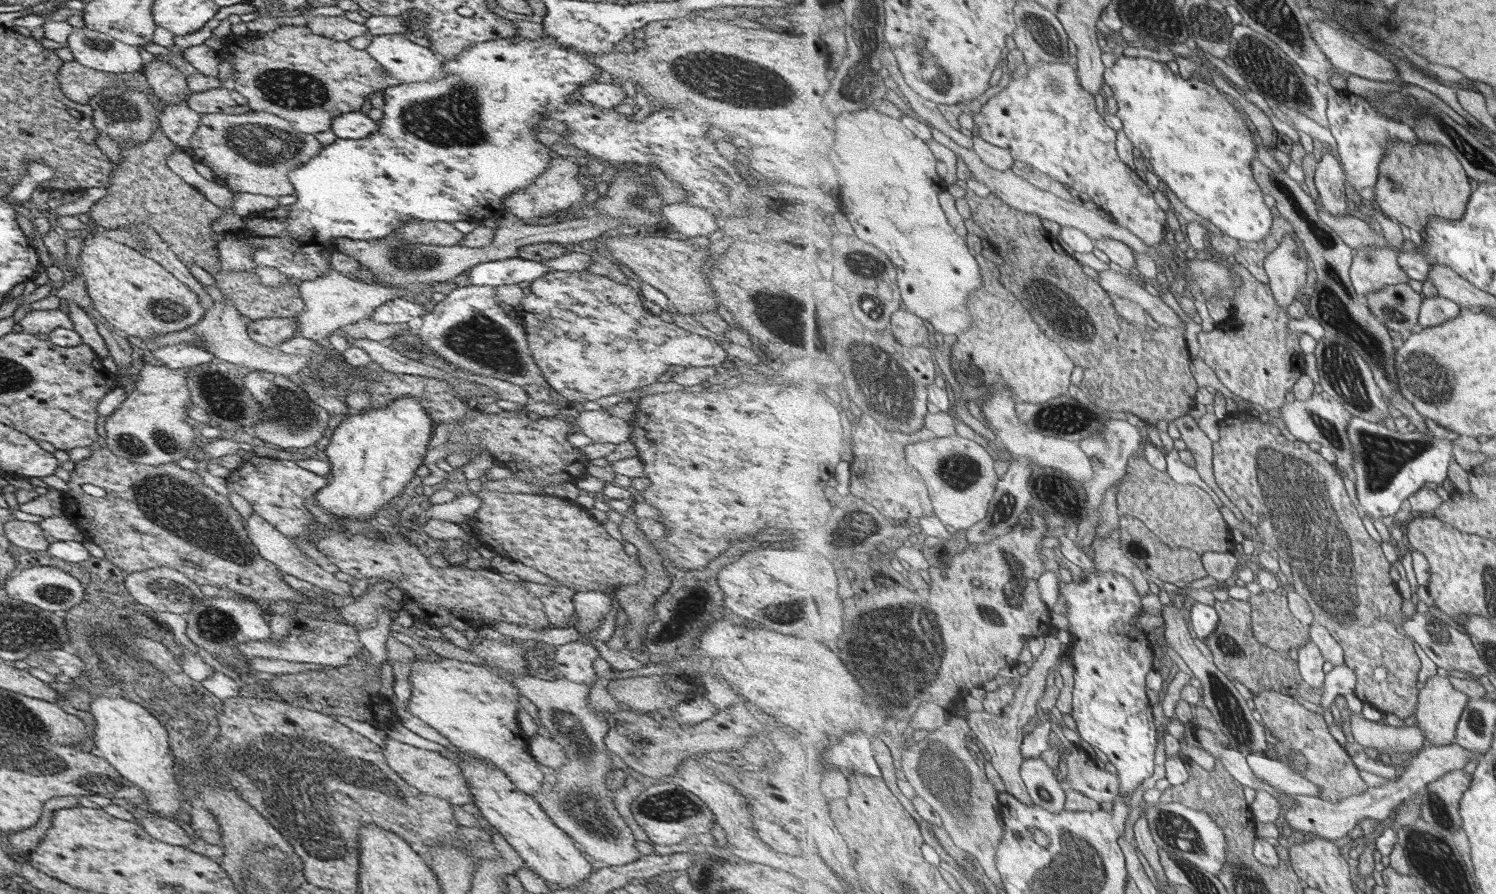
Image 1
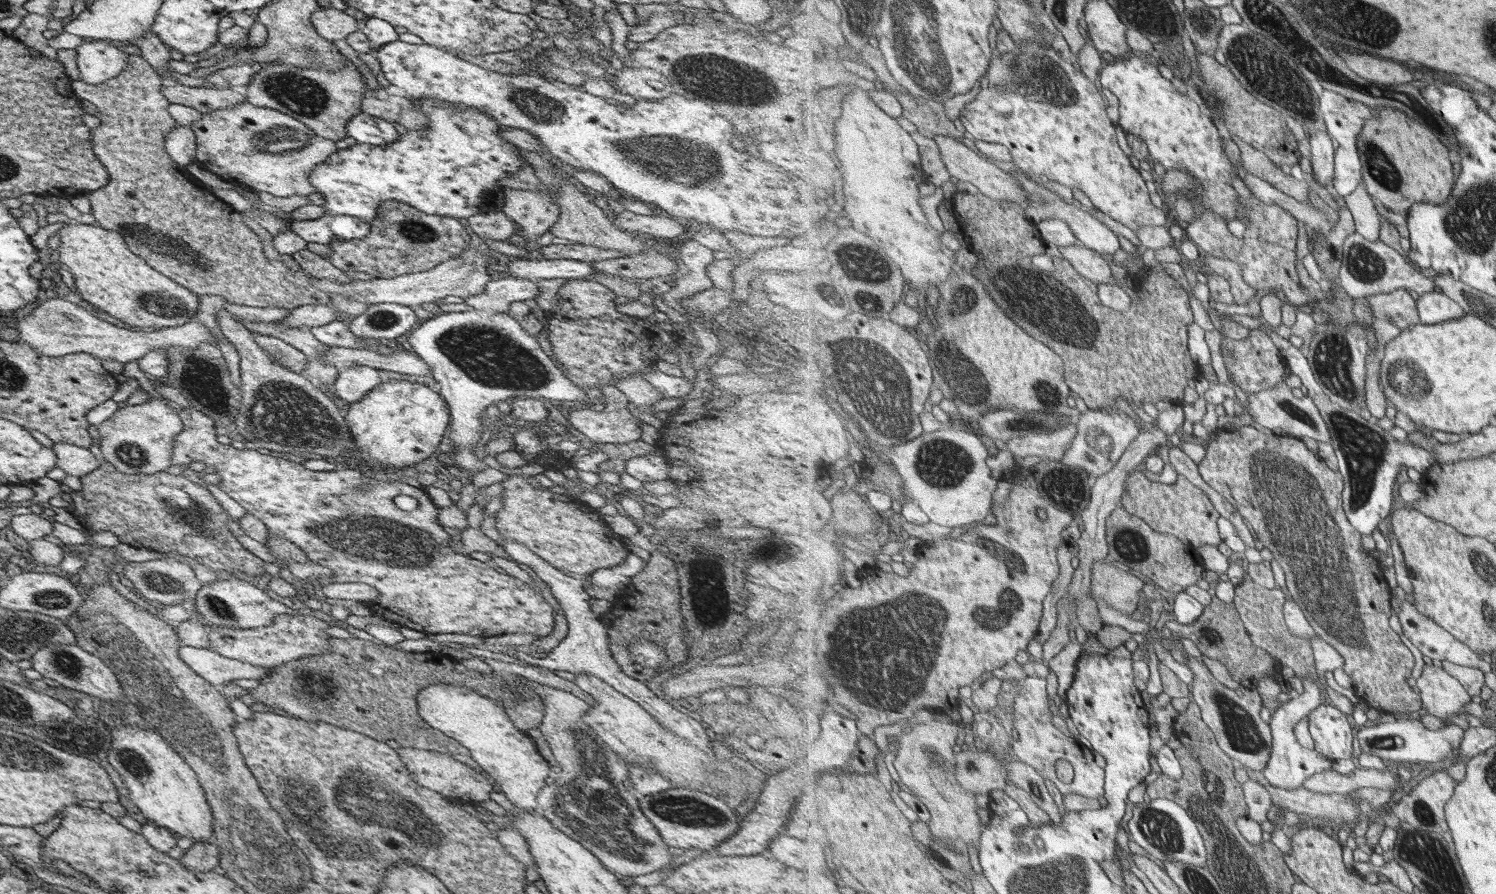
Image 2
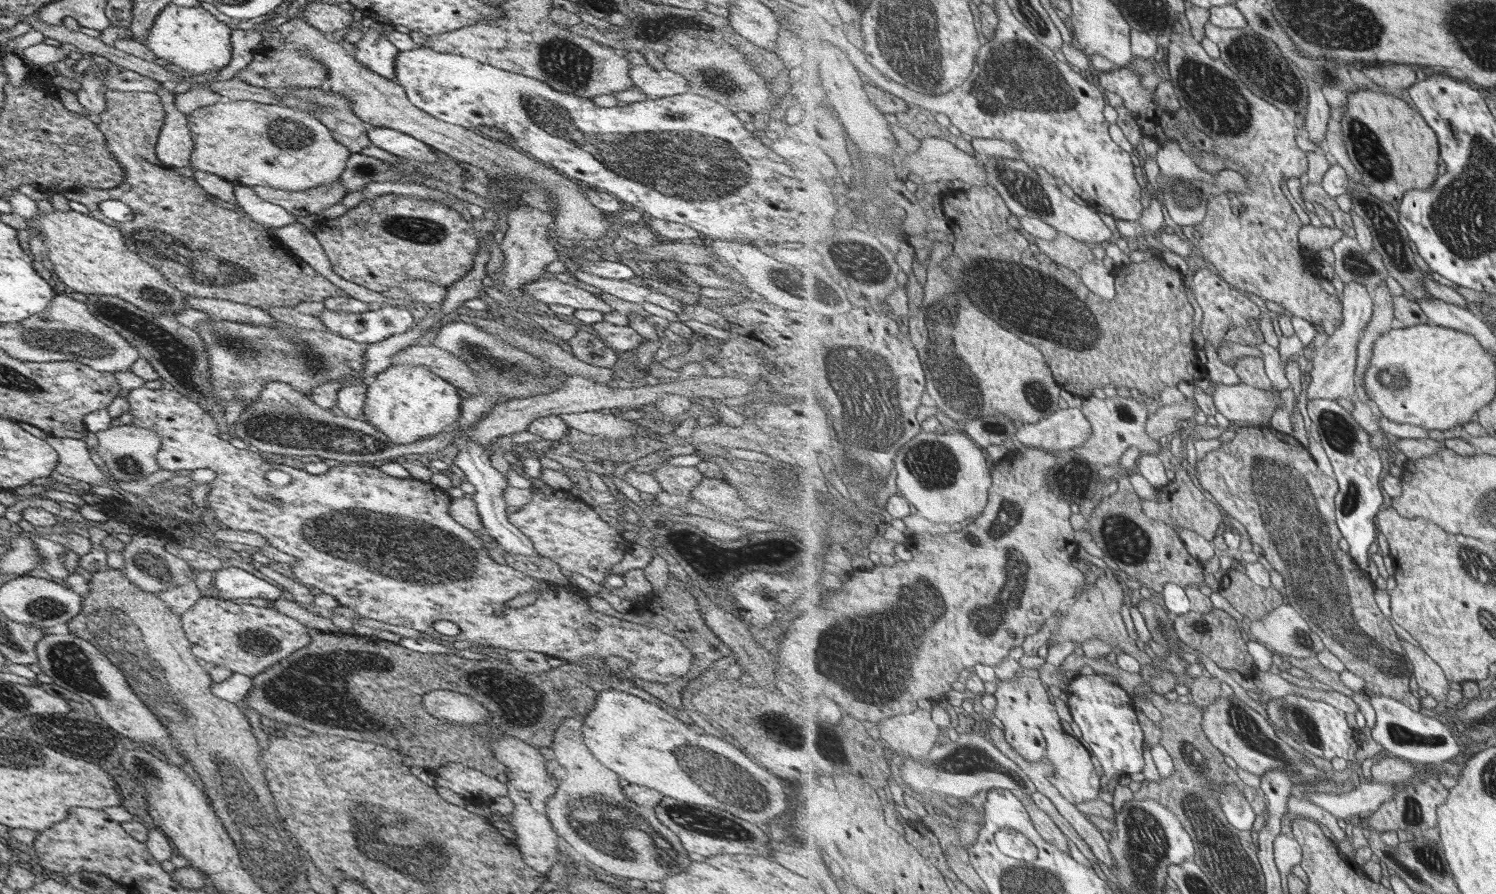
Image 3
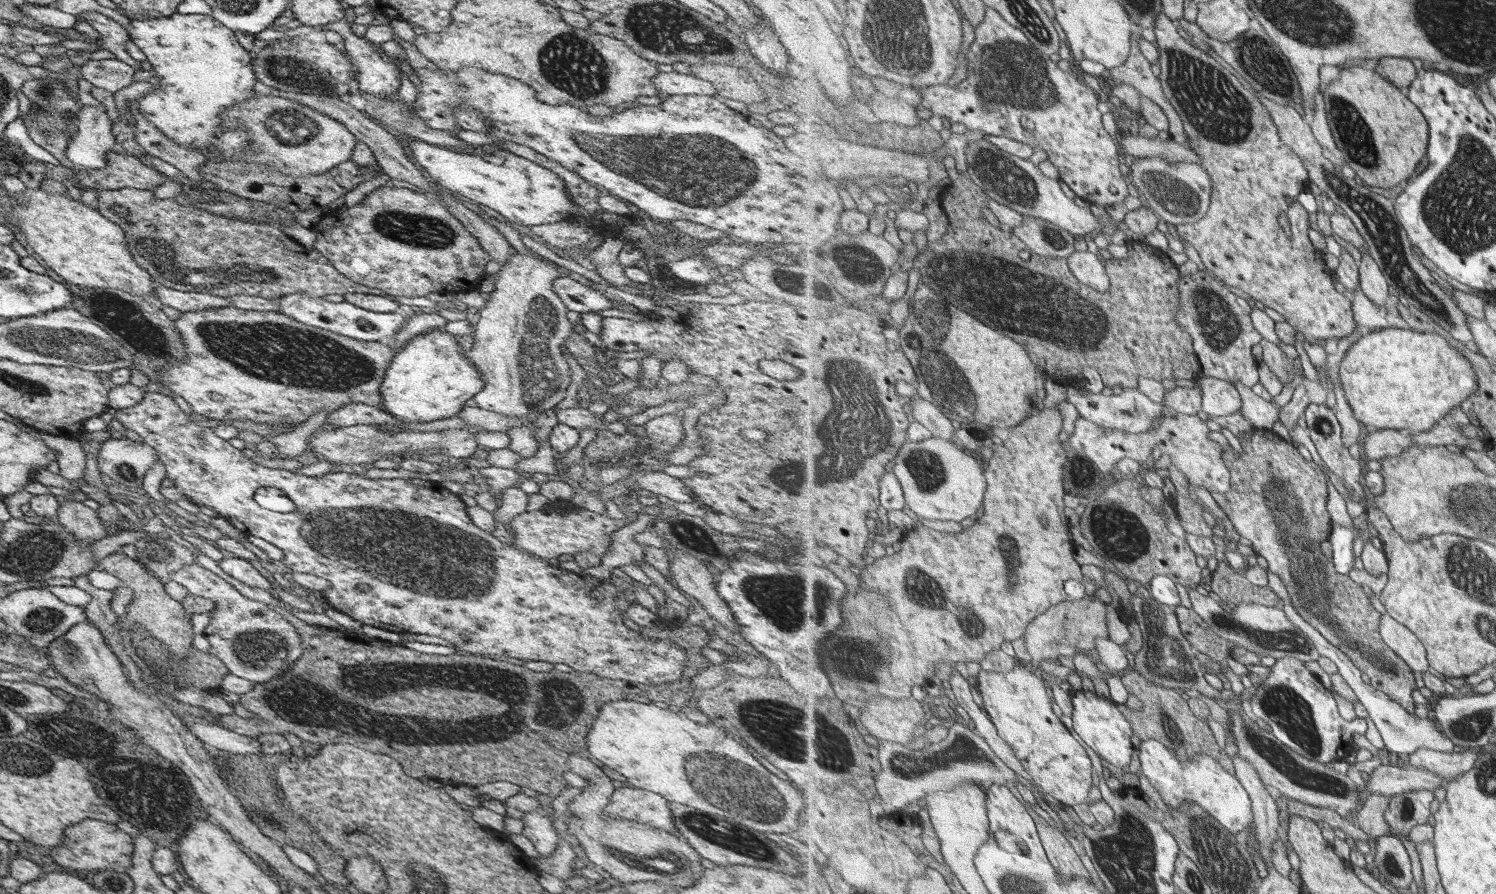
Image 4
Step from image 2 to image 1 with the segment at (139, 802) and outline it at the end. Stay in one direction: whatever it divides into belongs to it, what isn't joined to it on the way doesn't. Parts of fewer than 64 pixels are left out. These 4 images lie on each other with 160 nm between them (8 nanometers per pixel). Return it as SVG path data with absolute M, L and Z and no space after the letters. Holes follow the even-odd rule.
M95 695L89 702L89 710L95 721L93 730L96 754L104 758L125 780L133 783L143 792L143 804L151 814L165 816L173 820L173 814L183 808L187 810L187 804L181 797L181 789L176 782L176 776L172 773L173 757L170 755L168 746L168 734L165 734L164 727L158 723L142 706L135 702L127 702L123 698L106 698L102 695Z

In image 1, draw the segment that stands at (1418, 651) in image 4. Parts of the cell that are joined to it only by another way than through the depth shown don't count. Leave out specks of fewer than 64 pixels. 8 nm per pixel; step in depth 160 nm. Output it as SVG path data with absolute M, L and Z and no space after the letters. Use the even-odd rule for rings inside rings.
M1434 675L1425 682L1418 698L1416 725L1426 734L1426 745L1445 746L1455 742L1457 729L1465 712L1470 710L1471 698L1464 691L1457 689L1451 678Z

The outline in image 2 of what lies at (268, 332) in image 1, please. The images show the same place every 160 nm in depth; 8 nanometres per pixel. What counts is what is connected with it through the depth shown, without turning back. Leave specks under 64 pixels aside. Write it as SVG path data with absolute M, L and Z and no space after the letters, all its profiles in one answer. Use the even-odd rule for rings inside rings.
M329 301L326 305L319 303L315 305L302 305L291 309L288 315L282 320L278 320L281 324L289 328L302 328L307 329L312 326L319 327L330 323L335 318L336 308Z

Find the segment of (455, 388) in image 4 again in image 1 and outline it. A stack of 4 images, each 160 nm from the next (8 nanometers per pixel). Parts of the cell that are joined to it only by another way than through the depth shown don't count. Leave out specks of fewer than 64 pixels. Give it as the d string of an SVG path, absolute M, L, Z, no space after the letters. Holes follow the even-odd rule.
M399 397L391 401L387 407L377 410L371 408L365 413L349 413L332 431L331 440L323 450L330 466L328 481L325 488L317 490L315 505L329 516L370 520L385 505L399 501L403 488L422 465L426 452L425 446L429 443L434 428L431 418L428 417L424 408L421 408L421 403L417 403L417 399Z

